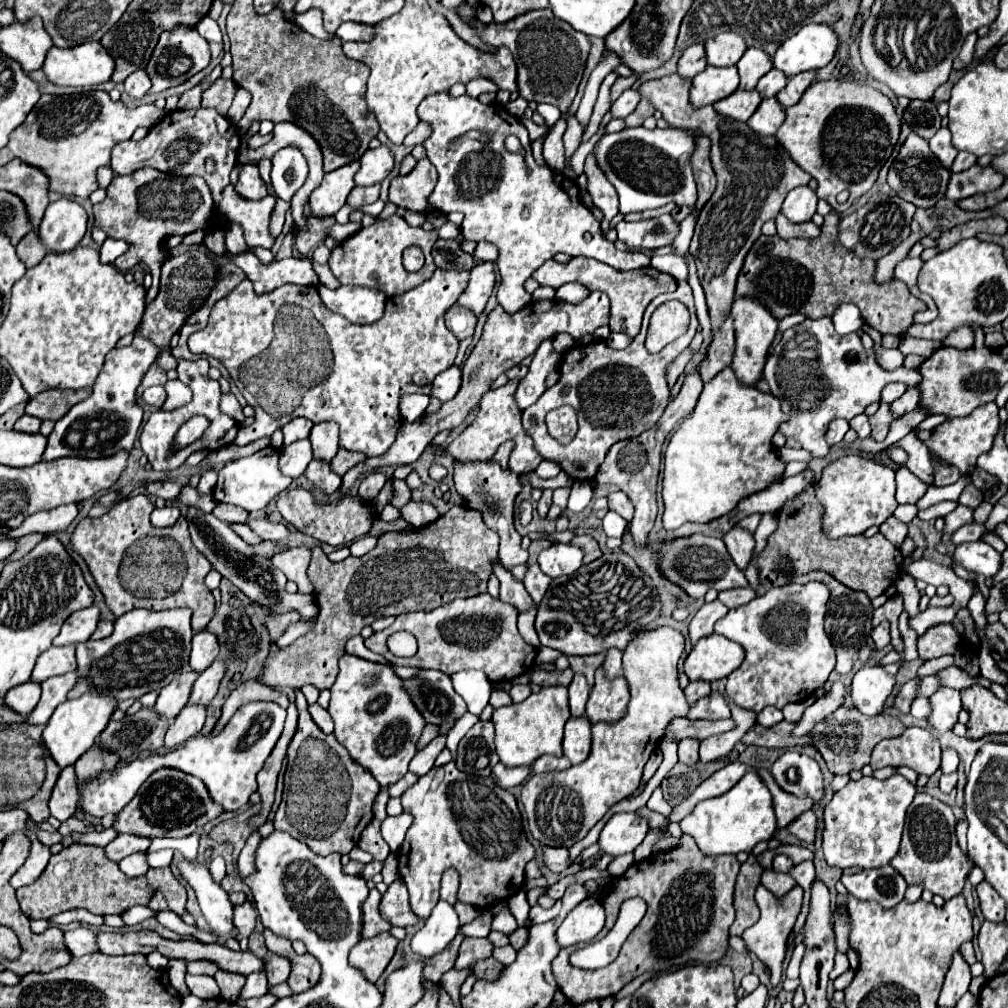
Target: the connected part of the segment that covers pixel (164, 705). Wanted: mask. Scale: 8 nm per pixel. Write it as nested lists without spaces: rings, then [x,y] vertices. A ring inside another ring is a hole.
[[[188,669],[178,679],[174,679],[170,685],[166,685],[158,693],[158,701],[154,705],[154,711],[160,717],[174,719],[182,711],[182,707],[188,703],[188,697],[190,697],[190,691],[192,691],[196,677],[198,677],[198,673]]]

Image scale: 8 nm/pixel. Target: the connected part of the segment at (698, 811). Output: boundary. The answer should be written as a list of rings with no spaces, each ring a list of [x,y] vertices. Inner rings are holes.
[[[748,771],[728,793],[700,801],[696,809],[680,821],[680,829],[686,835],[692,835],[700,851],[708,857],[726,855],[726,853],[750,853],[756,843],[768,841],[776,831],[776,815],[772,809],[772,797],[764,781]]]

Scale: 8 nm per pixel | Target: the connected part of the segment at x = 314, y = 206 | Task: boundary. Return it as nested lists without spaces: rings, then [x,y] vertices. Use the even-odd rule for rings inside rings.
[[[356,161],[324,175],[322,185],[316,191],[312,191],[308,201],[314,217],[324,219],[324,217],[336,215],[336,211],[346,203],[346,197],[354,187],[354,175],[358,167],[360,163]]]

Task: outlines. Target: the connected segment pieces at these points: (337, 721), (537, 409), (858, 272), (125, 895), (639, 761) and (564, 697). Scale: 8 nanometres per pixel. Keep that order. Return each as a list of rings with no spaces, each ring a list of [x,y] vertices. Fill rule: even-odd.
[[[356,655],[340,659],[340,673],[332,685],[332,699],[328,711],[334,719],[334,735],[348,749],[352,759],[366,767],[380,783],[380,793],[374,801],[374,817],[386,819],[386,785],[396,783],[408,773],[408,763],[416,755],[416,743],[426,725],[422,713],[412,703],[404,687],[404,679],[394,673],[390,665],[366,661]]]
[[[686,283],[682,287],[682,299],[684,305],[690,305],[690,327],[684,335],[680,335],[676,341],[668,343],[658,355],[650,355],[644,347],[646,331],[648,331],[648,321],[652,311],[668,301],[664,299],[654,299],[648,309],[644,311],[644,325],[638,337],[622,351],[608,347],[604,341],[594,341],[584,347],[572,347],[562,355],[560,361],[560,379],[554,387],[546,389],[540,399],[530,405],[528,409],[522,411],[522,425],[528,437],[532,437],[536,451],[540,453],[542,459],[554,461],[562,467],[562,471],[568,473],[570,479],[574,481],[590,481],[594,479],[598,467],[604,463],[604,457],[608,449],[620,441],[620,439],[630,439],[640,433],[644,433],[648,427],[654,427],[658,419],[662,417],[668,401],[670,401],[670,385],[666,379],[666,369],[668,365],[690,345],[696,329],[698,329],[698,319],[696,319],[696,309],[694,309],[694,297],[692,289]],[[570,387],[566,395],[562,395],[562,389]],[[570,405],[578,413],[578,435],[570,445],[560,445],[556,439],[548,435],[544,417],[548,411]],[[530,415],[536,417],[536,425],[530,425]]]
[[[838,213],[824,217],[822,233],[816,239],[782,239],[778,235],[760,235],[744,259],[744,267],[736,281],[736,299],[752,297],[760,301],[776,319],[792,313],[802,313],[808,319],[832,317],[842,303],[854,303],[862,319],[882,335],[902,335],[916,311],[924,311],[926,303],[916,299],[904,283],[892,279],[888,283],[874,283],[872,259],[856,259],[852,251],[836,245]]]
[[[80,843],[64,847],[60,853],[52,855],[48,867],[32,885],[16,889],[20,907],[24,915],[28,915],[30,919],[48,919],[52,915],[76,907],[88,909],[90,913],[96,915],[110,915],[110,913],[120,915],[134,905],[148,905],[152,893],[154,891],[146,885],[144,877],[138,877],[134,881],[128,879],[120,871],[120,867],[104,855],[102,847],[80,845]]]
[[[672,627],[642,629],[624,651],[624,677],[630,687],[626,715],[616,723],[592,725],[592,751],[586,761],[566,771],[530,775],[522,787],[522,803],[534,839],[550,847],[572,847],[618,801],[638,789],[644,765],[658,747],[668,719],[688,715],[684,691],[678,687],[676,663],[684,651],[684,637]]]
[[[562,685],[544,687],[540,693],[532,693],[528,699],[516,705],[500,707],[494,711],[492,721],[496,725],[496,753],[506,767],[532,765],[538,757],[550,753],[562,755],[562,729],[568,721],[568,691]]]

